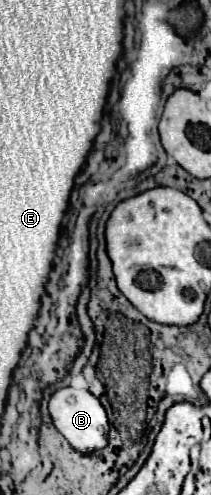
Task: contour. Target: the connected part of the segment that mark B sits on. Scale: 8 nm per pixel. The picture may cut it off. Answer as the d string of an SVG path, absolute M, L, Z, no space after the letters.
M62 387L52 393L48 401L48 409L54 421L54 427L68 439L68 443L80 451L80 453L90 453L106 445L106 433L108 433L108 417L100 401L84 389L74 389L74 387Z

